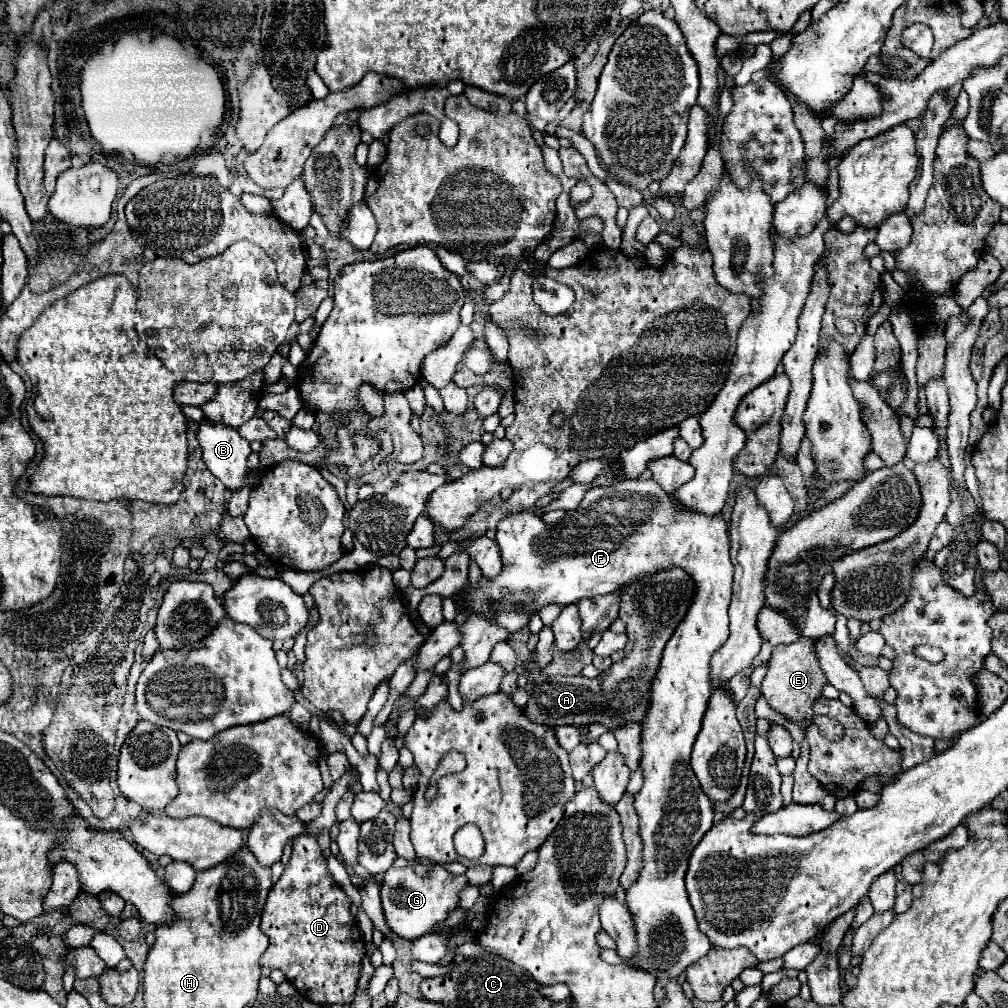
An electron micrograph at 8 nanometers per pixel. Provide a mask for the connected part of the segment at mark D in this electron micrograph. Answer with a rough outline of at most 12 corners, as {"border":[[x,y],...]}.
{"border":[[297,836],[261,914],[315,1004],[351,1002],[365,944],[317,840]]}

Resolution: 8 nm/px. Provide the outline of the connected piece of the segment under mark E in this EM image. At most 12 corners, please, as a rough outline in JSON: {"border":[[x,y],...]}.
{"border":[[815,642],[773,650],[761,694],[787,720],[817,724],[837,740],[839,722],[813,712],[827,684]]}

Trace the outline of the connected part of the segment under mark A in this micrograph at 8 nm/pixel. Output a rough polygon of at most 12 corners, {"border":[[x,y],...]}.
{"border":[[679,568],[627,584],[625,658],[597,678],[523,670],[549,728],[641,724],[691,604]]}

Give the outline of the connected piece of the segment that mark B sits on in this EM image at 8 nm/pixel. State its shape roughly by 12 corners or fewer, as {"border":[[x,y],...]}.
{"border":[[201,422],[205,466],[231,490],[245,486],[251,454],[237,430]]}

